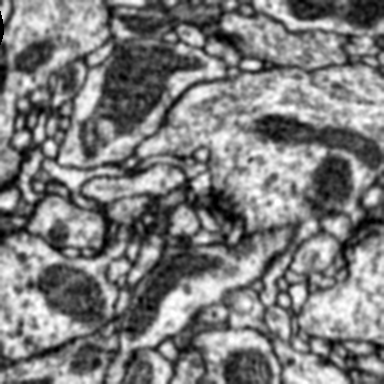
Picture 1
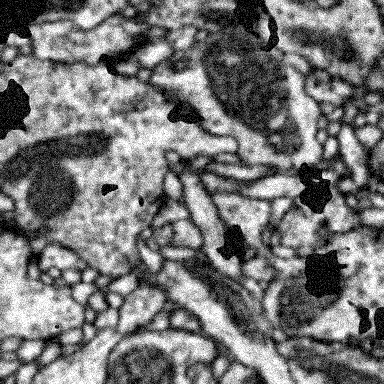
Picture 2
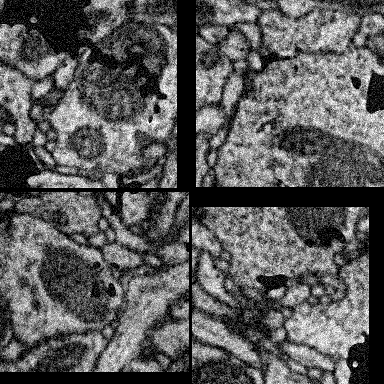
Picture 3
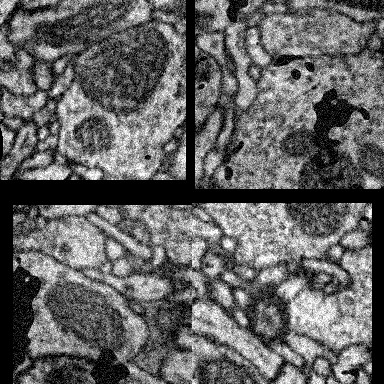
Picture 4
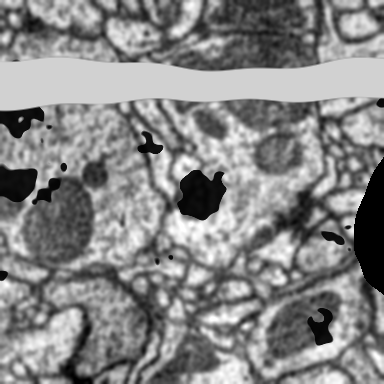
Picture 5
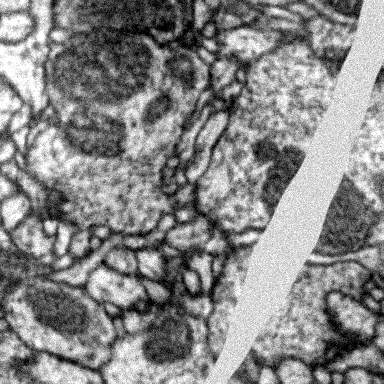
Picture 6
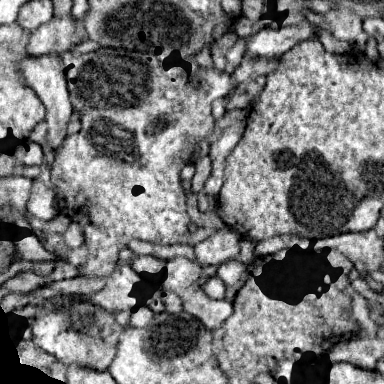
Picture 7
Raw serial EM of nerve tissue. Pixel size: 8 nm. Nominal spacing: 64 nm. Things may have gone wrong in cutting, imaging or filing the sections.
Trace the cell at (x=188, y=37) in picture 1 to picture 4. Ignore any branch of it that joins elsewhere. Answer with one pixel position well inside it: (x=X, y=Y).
(x=214, y=43)

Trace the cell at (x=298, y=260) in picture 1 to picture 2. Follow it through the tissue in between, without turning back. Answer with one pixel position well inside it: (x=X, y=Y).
(x=63, y=259)

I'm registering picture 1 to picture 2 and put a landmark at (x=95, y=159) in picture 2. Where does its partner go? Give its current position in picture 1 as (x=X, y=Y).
(x=285, y=147)

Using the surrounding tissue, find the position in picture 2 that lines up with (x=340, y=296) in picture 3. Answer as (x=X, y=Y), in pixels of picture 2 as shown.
(x=31, y=276)

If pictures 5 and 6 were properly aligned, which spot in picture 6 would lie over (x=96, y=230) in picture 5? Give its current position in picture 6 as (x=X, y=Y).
(x=262, y=200)

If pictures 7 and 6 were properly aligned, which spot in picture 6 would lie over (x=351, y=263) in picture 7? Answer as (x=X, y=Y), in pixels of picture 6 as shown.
(x=370, y=275)

